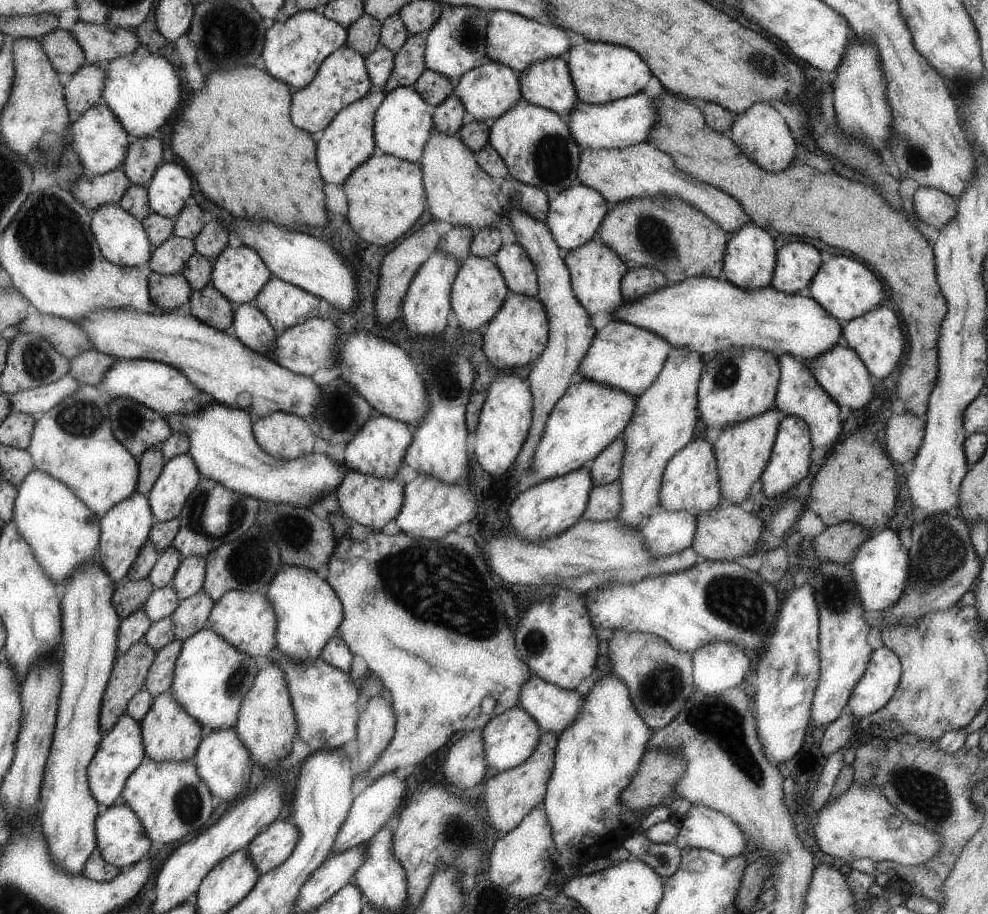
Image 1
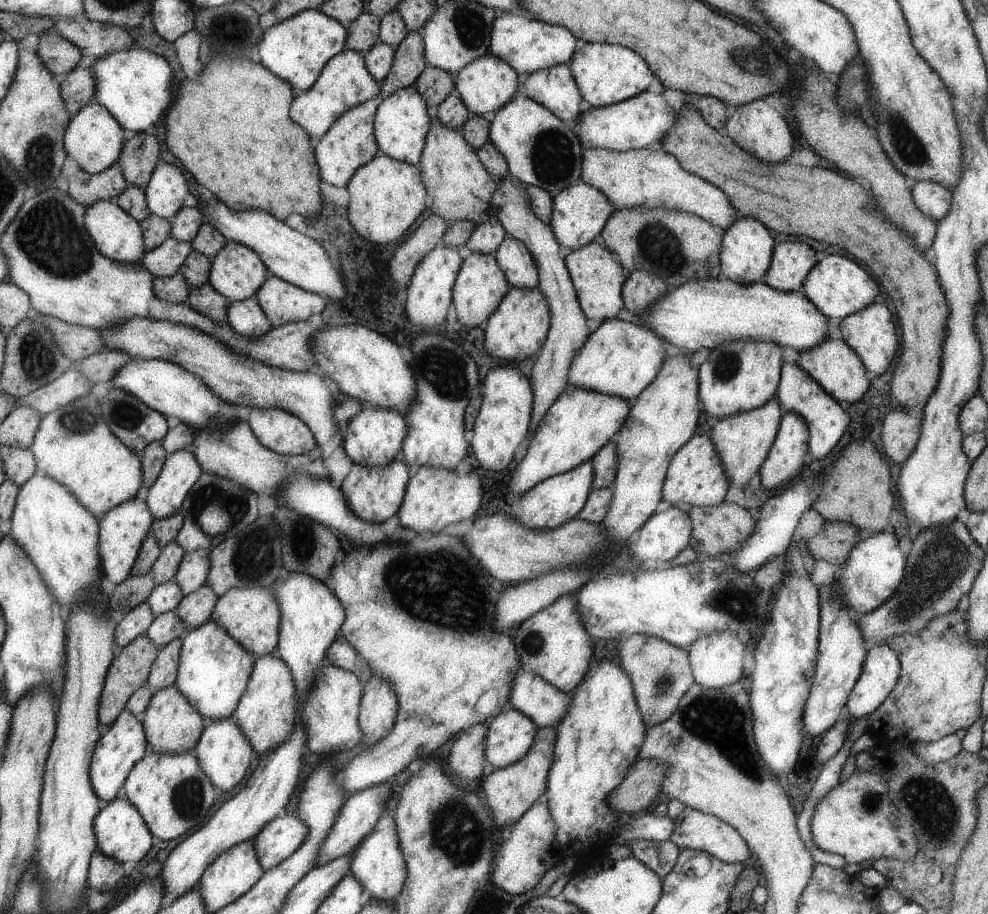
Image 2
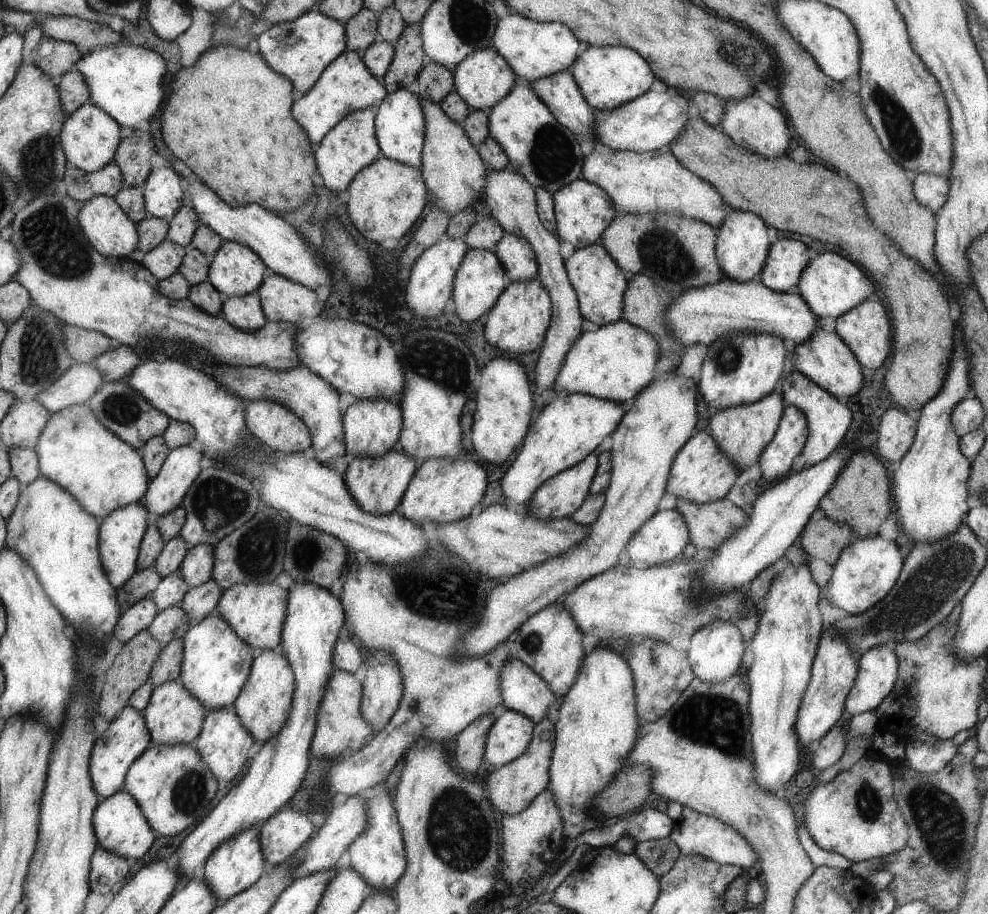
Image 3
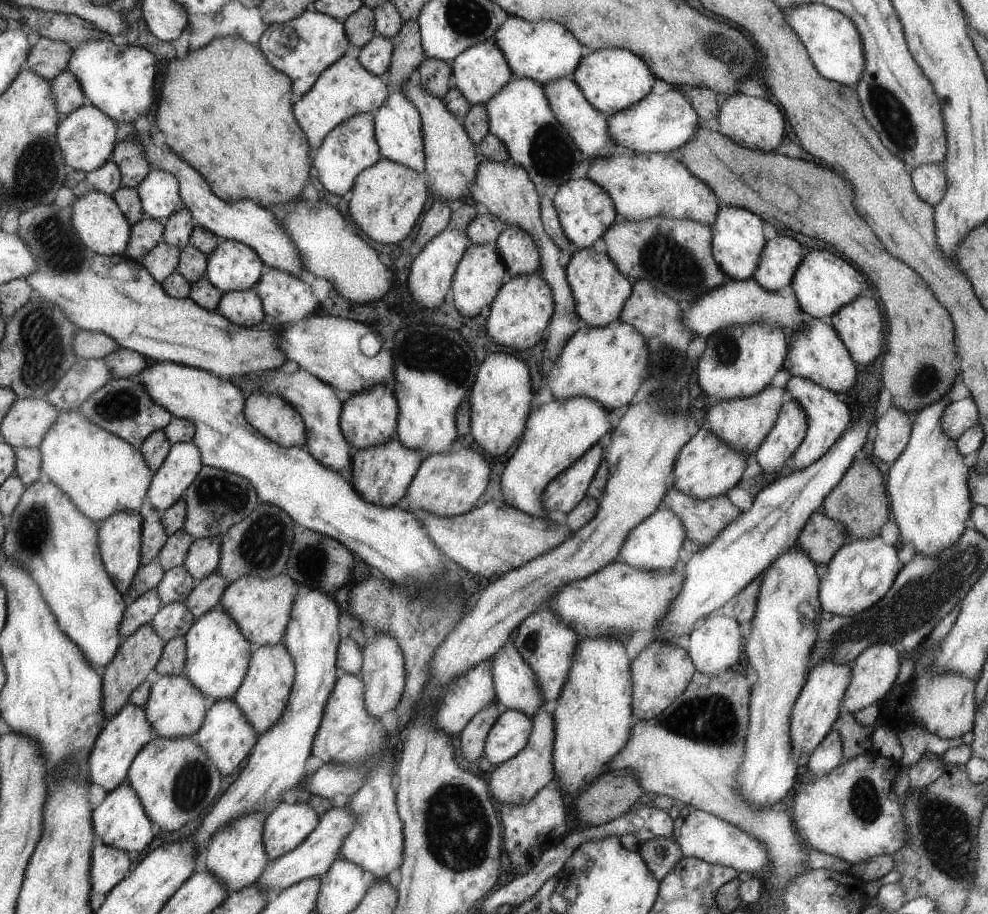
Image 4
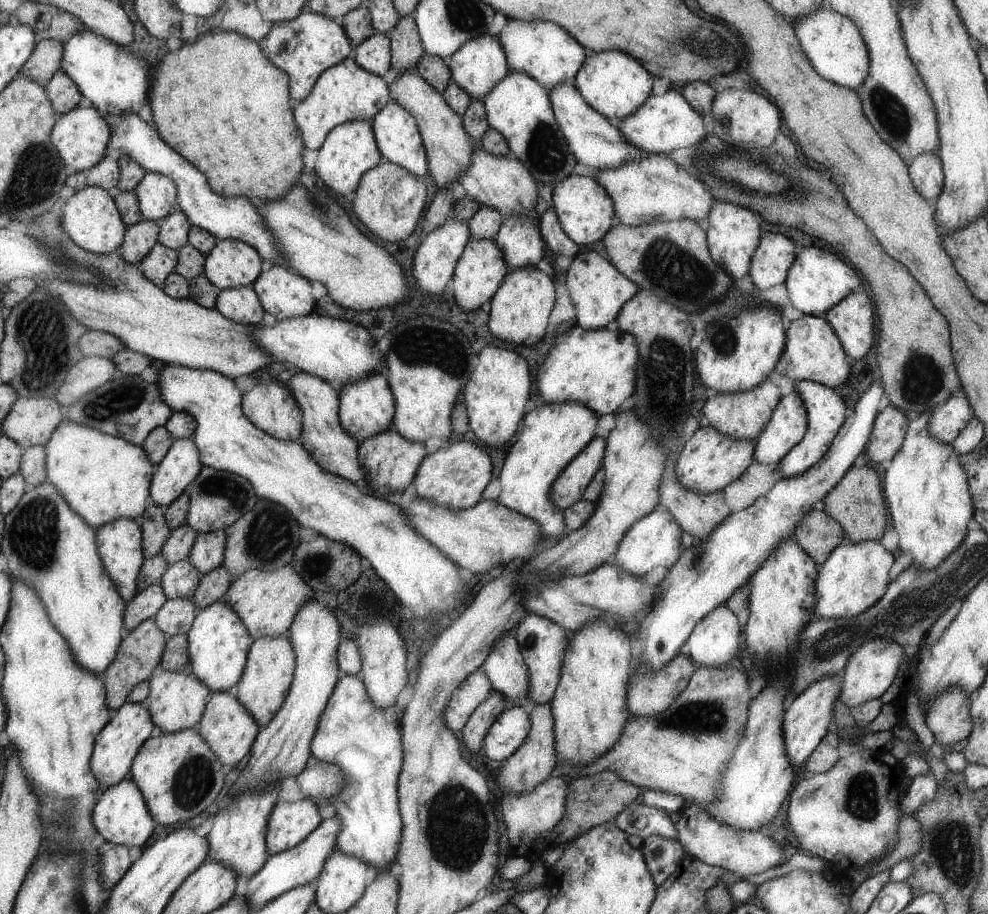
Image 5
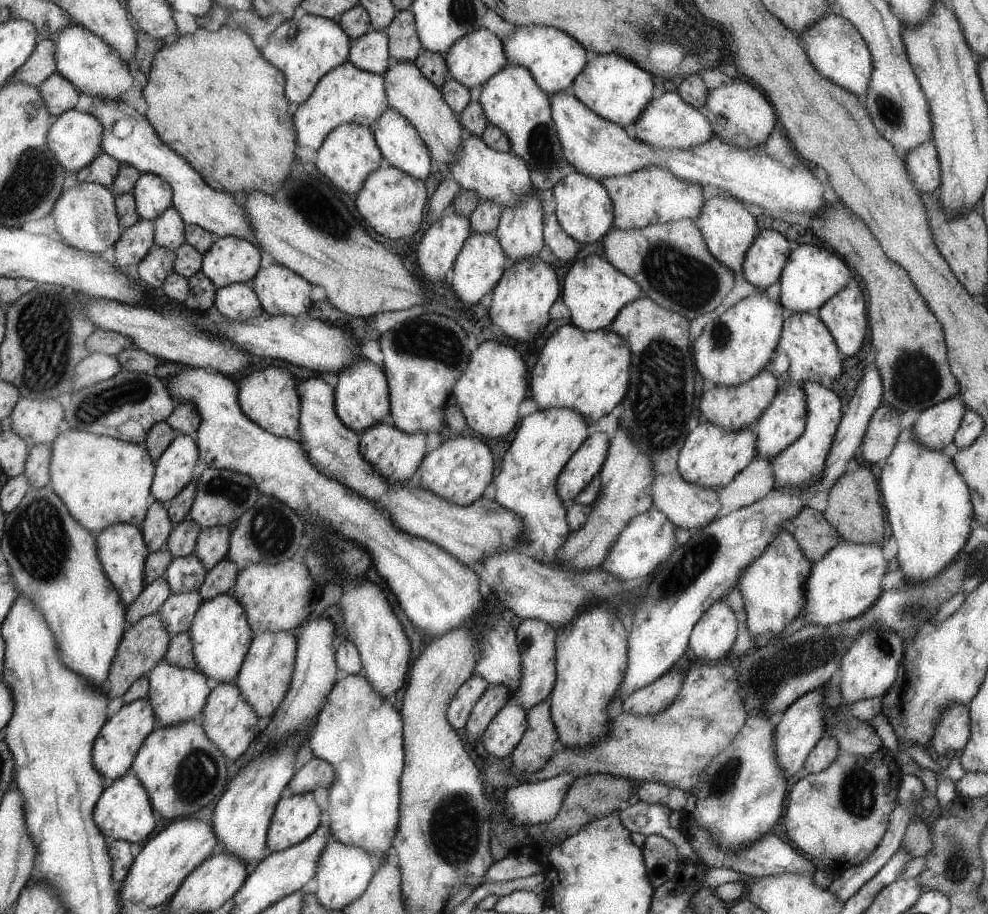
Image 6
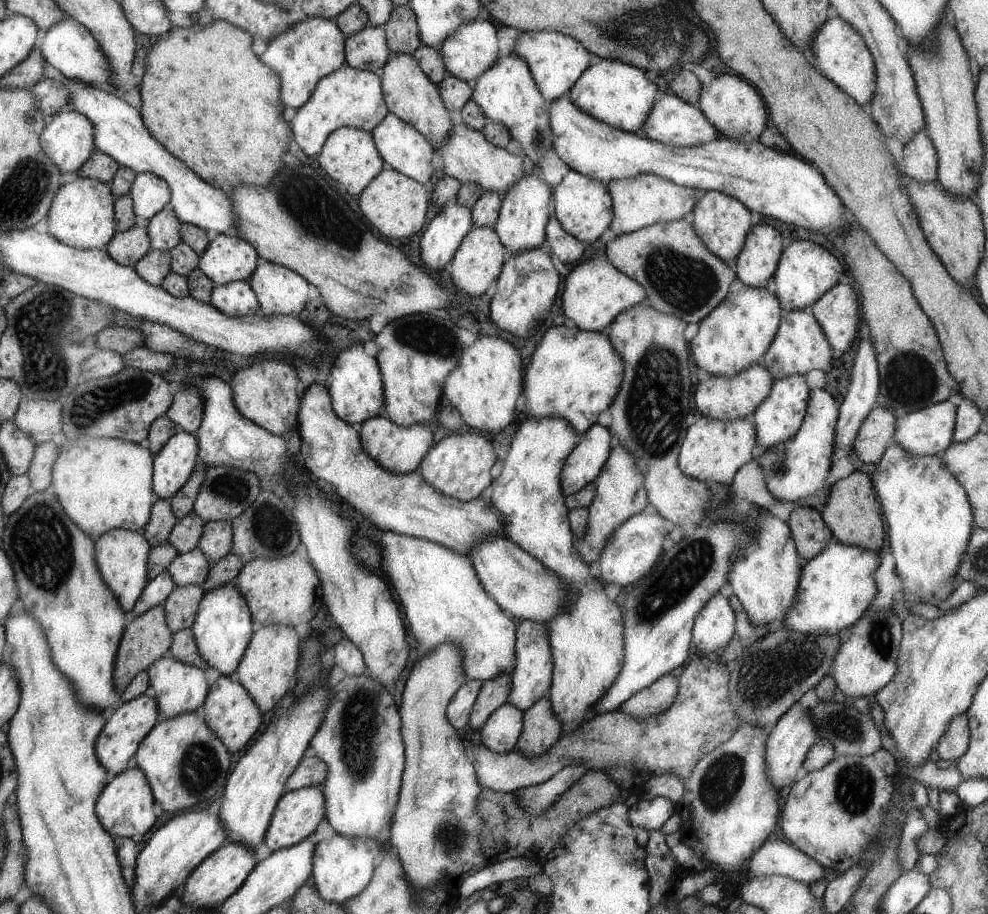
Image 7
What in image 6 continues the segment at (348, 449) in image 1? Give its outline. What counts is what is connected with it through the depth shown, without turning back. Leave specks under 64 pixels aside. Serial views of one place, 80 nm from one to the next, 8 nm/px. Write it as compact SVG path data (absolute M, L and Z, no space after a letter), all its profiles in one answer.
M366 357L360 358L348 369L339 373L335 386L335 406L339 418L353 431L365 431L390 418L391 399L386 372Z

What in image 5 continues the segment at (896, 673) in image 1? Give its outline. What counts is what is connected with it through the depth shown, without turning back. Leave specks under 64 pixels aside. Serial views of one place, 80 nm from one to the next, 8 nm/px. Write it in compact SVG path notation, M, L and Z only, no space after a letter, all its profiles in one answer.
M876 637L865 642L851 656L844 667L844 680L841 682L842 692L839 699L849 708L860 706L865 702L880 699L890 688L892 681L898 675L900 664L906 659L902 647L892 639Z

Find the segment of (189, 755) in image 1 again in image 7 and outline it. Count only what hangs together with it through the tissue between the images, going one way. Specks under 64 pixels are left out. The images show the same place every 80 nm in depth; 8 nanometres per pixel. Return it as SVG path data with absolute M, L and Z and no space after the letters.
M170 653L164 655L146 671L149 676L149 685L145 694L156 699L162 720L178 717L182 713L196 713L211 690L206 683L206 672L203 668L181 663Z

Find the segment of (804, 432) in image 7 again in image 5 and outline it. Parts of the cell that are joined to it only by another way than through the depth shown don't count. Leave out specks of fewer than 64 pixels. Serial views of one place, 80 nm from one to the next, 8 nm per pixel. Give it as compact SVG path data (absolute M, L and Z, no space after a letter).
M801 380L795 382L795 391L802 396L808 409L807 436L779 464L784 477L794 478L806 473L808 469L818 464L826 456L830 444L834 444L834 436L838 436L839 430L843 428L844 421L847 420L846 414L844 414L846 406L832 387L824 386L823 383Z

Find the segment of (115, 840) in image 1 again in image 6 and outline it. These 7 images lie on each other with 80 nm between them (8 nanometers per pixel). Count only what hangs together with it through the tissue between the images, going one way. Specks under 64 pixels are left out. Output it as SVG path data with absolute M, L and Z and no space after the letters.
M130 773L104 789L95 806L94 817L99 829L109 840L116 839L117 841L142 844L142 840L146 840L156 828L156 816L152 812L150 795L140 779Z

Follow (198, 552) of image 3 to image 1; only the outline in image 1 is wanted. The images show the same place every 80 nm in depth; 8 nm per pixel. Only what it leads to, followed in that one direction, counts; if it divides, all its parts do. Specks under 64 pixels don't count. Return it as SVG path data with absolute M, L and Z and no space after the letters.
M190 557L182 561L174 578L170 581L170 586L176 591L180 601L203 590L206 566L205 557Z

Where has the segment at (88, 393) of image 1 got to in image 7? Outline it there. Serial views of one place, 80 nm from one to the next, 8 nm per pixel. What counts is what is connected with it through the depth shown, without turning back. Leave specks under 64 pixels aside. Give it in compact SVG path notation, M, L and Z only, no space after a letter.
M110 437L67 438L59 446L56 460L52 482L47 490L59 498L68 518L71 518L76 526L94 539L117 528L142 532L151 518L155 502L160 499L154 491L154 458L150 450L130 441Z

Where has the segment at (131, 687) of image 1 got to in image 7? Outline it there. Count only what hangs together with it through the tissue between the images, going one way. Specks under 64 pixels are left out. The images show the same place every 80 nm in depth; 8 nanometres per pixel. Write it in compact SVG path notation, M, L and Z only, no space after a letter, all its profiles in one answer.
M161 605L151 608L139 617L130 618L117 650L114 681L118 692L123 692L137 674L148 670L156 661L170 653L173 641L174 633L166 624L165 612Z

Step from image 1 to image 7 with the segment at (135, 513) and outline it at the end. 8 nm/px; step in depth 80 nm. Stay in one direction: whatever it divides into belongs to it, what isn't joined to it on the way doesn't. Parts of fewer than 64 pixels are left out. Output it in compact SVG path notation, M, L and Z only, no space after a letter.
M123 528L109 530L95 539L95 559L100 572L115 597L119 599L120 606L128 614L134 610L136 601L142 596L150 580L148 562L151 547L142 532Z

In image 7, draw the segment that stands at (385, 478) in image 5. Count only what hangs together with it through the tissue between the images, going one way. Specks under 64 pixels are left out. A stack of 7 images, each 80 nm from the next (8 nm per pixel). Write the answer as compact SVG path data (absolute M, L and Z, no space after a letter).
M378 416L363 422L358 427L362 436L364 450L375 459L380 466L396 473L413 473L418 468L418 464L423 462L422 458L427 456L432 442L434 442L434 434L430 432L428 424L415 423L407 427L393 423L391 419L385 416Z

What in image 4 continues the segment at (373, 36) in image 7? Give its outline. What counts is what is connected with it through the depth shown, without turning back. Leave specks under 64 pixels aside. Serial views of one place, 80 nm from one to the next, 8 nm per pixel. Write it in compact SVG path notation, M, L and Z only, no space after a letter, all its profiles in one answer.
M376 34L376 37L356 51L355 55L373 75L382 76L391 66L391 58L394 56L394 42Z

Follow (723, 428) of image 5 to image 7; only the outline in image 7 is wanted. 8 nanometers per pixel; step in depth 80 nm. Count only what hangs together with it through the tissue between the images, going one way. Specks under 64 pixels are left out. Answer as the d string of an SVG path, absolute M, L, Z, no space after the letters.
M756 363L744 372L733 377L710 375L706 381L700 380L696 388L696 408L700 416L718 419L722 422L750 418L751 414L762 404L771 393L774 376L767 367Z

